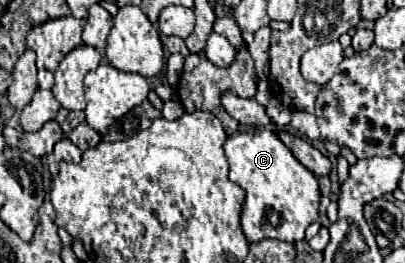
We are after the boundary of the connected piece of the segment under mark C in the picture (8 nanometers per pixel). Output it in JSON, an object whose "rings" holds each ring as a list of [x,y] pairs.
{"rings":[[[262,126],[228,136],[224,152],[230,164],[228,178],[246,190],[240,222],[248,242],[258,242],[262,238],[284,242],[304,240],[304,230],[312,222],[318,222],[320,190],[316,176],[292,156],[272,130]]]}

